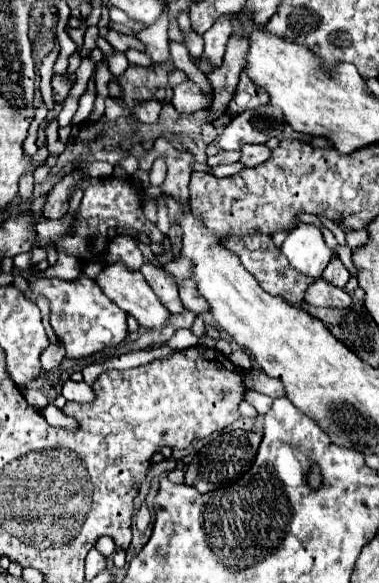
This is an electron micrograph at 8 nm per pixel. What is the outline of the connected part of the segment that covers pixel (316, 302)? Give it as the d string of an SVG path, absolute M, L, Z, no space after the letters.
M320 277L306 289L304 301L314 307L346 307L350 305L350 295L344 289L328 285L328 281Z

